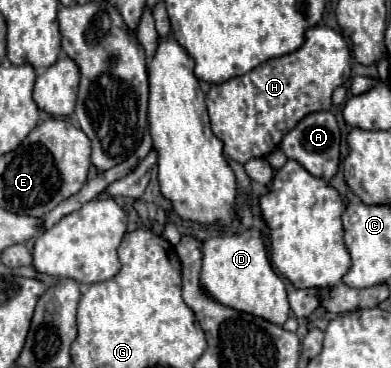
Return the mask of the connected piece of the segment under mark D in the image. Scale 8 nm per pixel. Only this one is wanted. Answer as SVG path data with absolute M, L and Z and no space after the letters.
M245 229L235 235L211 237L203 241L201 285L219 303L233 307L237 311L263 317L275 325L283 325L289 317L285 285L271 267L265 241L259 229Z

